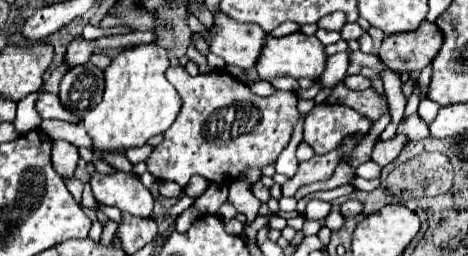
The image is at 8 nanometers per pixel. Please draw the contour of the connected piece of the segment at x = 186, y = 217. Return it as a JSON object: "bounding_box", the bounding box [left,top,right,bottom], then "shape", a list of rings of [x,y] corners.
{"bounding_box":[176,206,200,232],"shape":[[[192,206],[192,208],[186,208],[186,210],[178,216],[178,220],[176,220],[176,230],[178,230],[178,232],[186,232],[186,230],[190,228],[190,224],[192,224],[198,216],[200,216],[200,210],[196,210],[194,206]]]}

